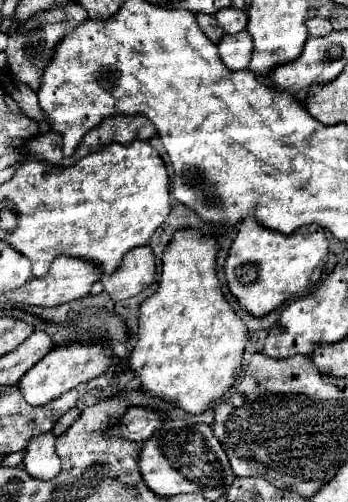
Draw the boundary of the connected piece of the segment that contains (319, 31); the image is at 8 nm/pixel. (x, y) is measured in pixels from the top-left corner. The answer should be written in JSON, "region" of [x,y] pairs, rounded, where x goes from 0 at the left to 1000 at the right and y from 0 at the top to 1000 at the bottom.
{"region":[[[902,34],[902,38],[885,38],[879,42],[879,54],[885,54],[885,66],[897,74],[931,74],[954,62],[954,50],[943,38],[925,38],[925,34]]]}

